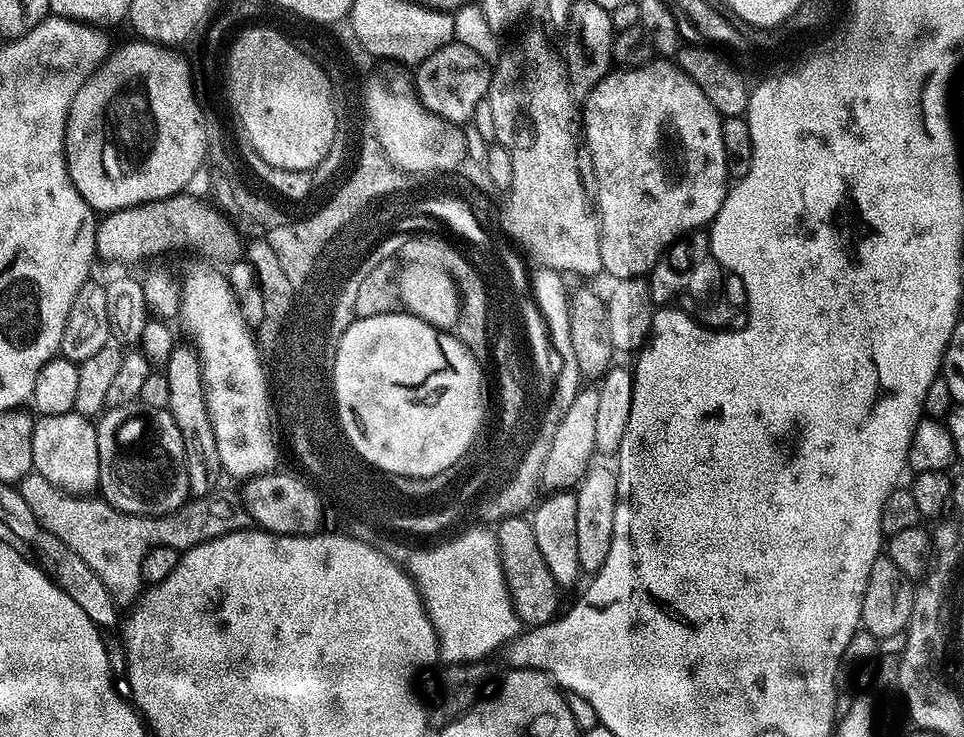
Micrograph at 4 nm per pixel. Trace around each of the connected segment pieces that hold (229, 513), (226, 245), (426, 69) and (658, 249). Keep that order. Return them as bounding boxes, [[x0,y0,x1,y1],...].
[[18,470,253,606],[96,194,241,264],[414,42,492,121],[582,58,730,281]]

